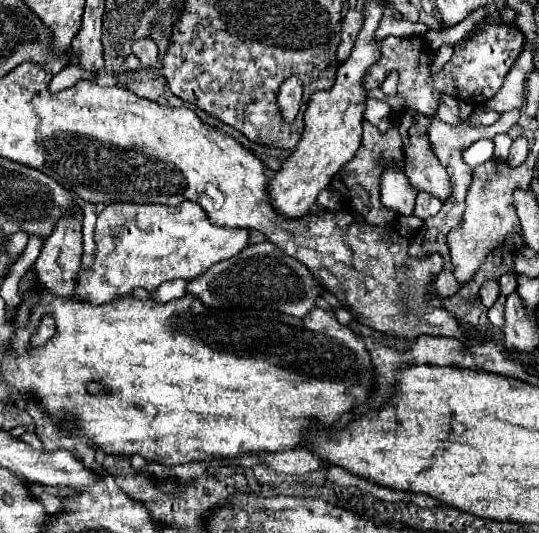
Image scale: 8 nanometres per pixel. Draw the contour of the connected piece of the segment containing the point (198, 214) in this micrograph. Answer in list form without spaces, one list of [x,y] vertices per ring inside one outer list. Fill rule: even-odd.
[[[185,201],[177,207],[131,203],[111,205],[115,209],[107,207],[99,215],[99,225],[95,229],[95,265],[89,271],[81,269],[81,281],[77,281],[77,299],[89,301],[93,305],[109,303],[115,297],[129,295],[139,287],[155,291],[161,283],[171,279],[193,281],[211,265],[237,255],[249,245],[247,229],[215,227],[209,223],[203,207],[191,201]]]

